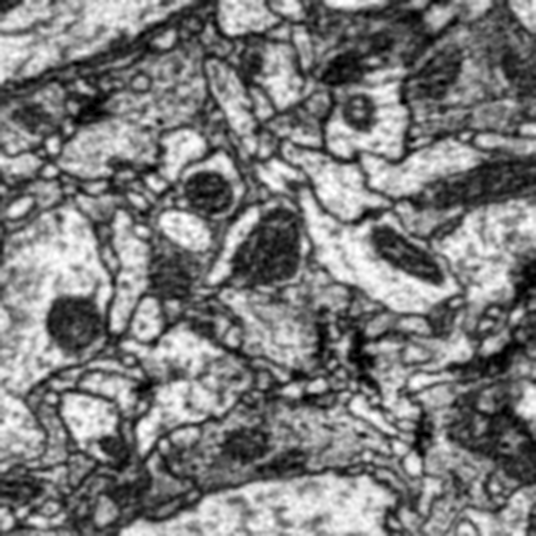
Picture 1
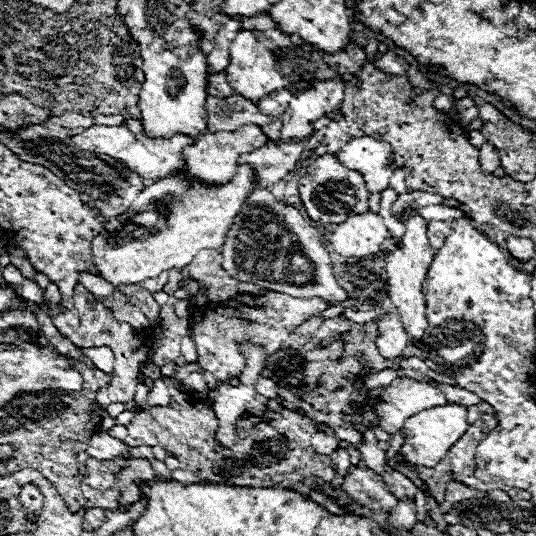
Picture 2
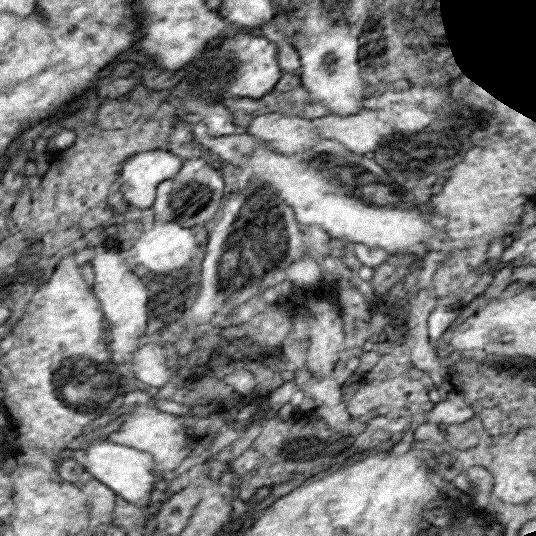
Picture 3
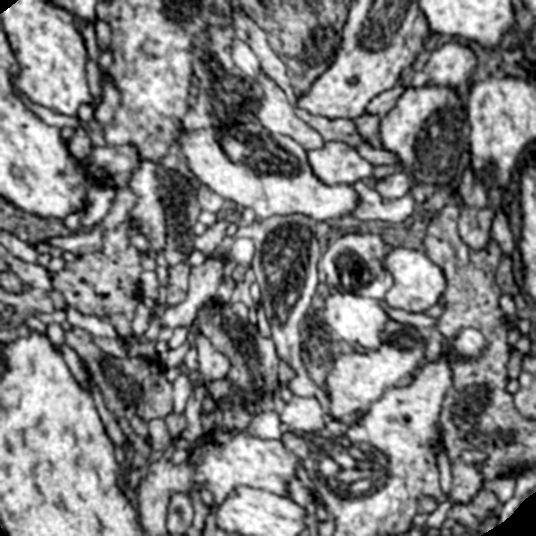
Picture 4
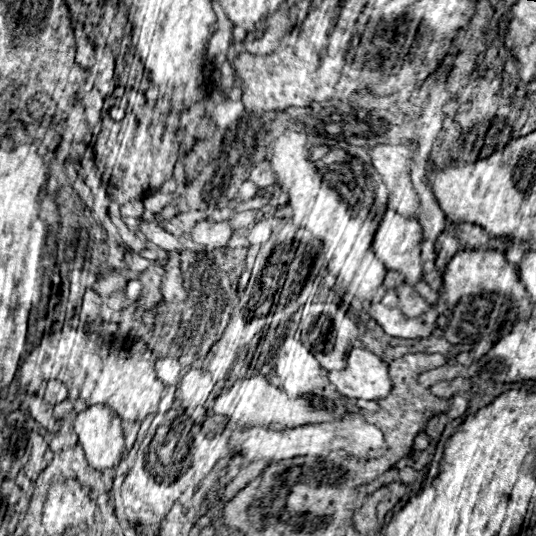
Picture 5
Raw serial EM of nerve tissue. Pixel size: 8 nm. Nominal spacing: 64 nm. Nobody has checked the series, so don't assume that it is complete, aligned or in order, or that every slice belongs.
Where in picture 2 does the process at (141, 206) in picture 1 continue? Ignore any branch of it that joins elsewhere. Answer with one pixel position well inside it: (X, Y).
(434, 212)

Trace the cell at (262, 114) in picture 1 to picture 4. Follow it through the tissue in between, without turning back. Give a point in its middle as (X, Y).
(377, 157)

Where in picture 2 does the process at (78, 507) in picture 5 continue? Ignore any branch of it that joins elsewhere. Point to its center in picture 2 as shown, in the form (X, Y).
(471, 294)

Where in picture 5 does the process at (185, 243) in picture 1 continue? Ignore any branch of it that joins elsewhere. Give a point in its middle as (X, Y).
(300, 373)

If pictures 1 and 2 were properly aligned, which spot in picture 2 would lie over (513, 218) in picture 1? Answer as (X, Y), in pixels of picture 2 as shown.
(27, 186)

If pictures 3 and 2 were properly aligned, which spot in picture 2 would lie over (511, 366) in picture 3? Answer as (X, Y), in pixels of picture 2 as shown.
(36, 412)

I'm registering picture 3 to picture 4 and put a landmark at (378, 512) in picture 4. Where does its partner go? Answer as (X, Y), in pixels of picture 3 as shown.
(41, 406)

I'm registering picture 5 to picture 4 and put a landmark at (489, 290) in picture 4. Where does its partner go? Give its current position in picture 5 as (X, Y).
(418, 421)

